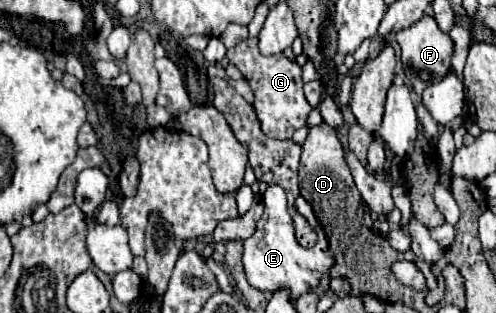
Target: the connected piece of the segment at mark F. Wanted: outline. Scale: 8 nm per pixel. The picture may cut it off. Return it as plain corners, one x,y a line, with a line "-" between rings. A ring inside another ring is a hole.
424,16
418,22
414,22
410,28
390,34
390,40
396,40
400,44
404,72
410,78
410,82
418,94
424,88
428,88
430,84
440,82
440,78
444,78
452,70
450,60
452,60
452,52
454,52
454,42
446,32
442,32
438,28
438,24
432,16

